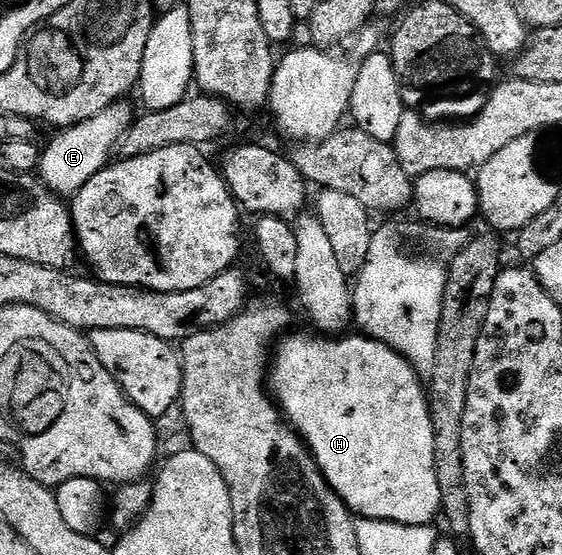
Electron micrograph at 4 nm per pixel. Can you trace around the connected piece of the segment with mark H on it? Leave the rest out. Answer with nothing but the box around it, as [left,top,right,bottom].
[267,332,441,526]

